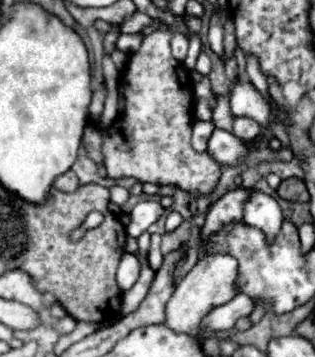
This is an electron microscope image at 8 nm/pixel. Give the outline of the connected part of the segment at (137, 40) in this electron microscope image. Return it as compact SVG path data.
M122 33L122 35L118 37L116 47L118 47L120 51L134 53L134 51L140 47L140 43L142 43L142 33L134 33L134 35L126 35L126 33Z

